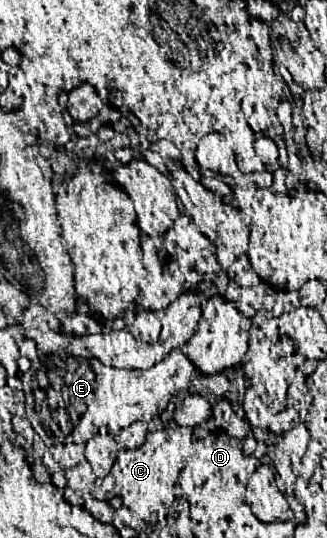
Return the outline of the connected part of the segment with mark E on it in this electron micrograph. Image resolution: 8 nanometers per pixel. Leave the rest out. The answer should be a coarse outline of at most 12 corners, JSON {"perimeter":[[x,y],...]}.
{"perimeter":[[44,353],[22,373],[36,437],[82,443],[148,423],[180,391],[242,400],[250,360],[202,375]]}

